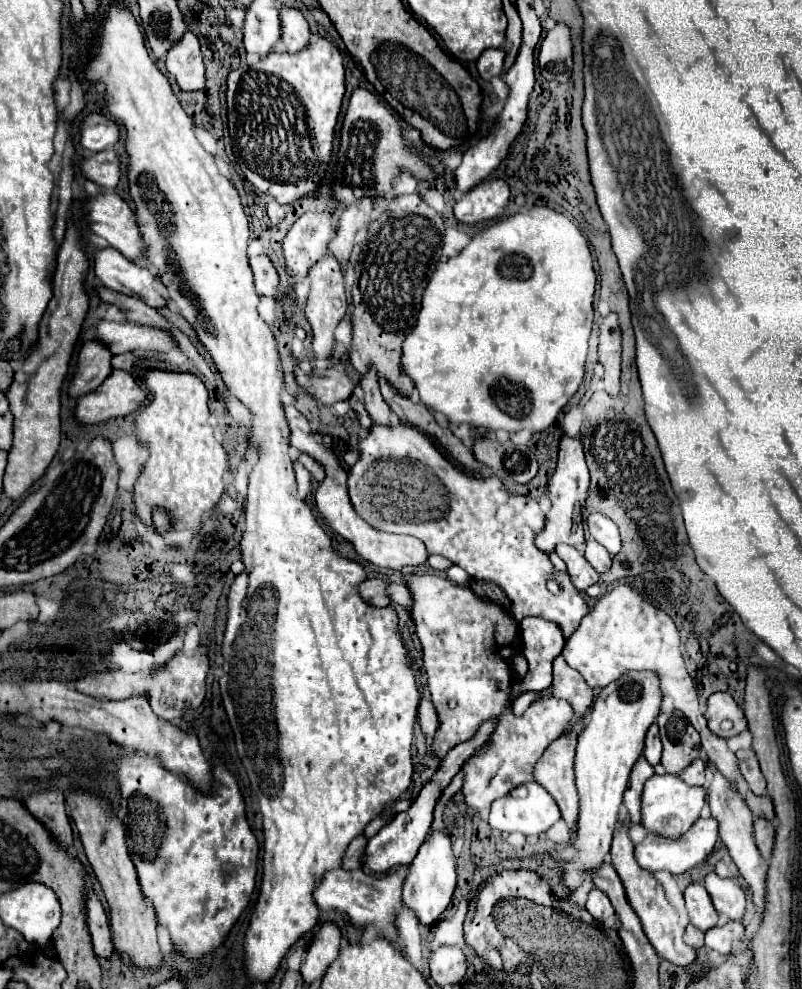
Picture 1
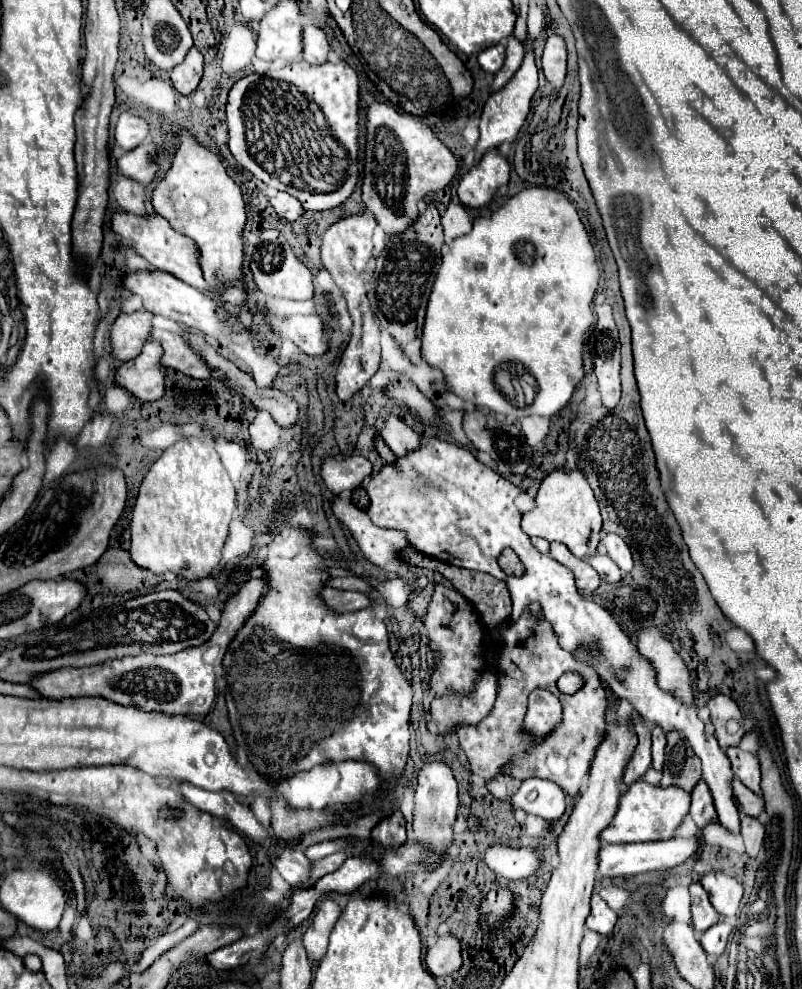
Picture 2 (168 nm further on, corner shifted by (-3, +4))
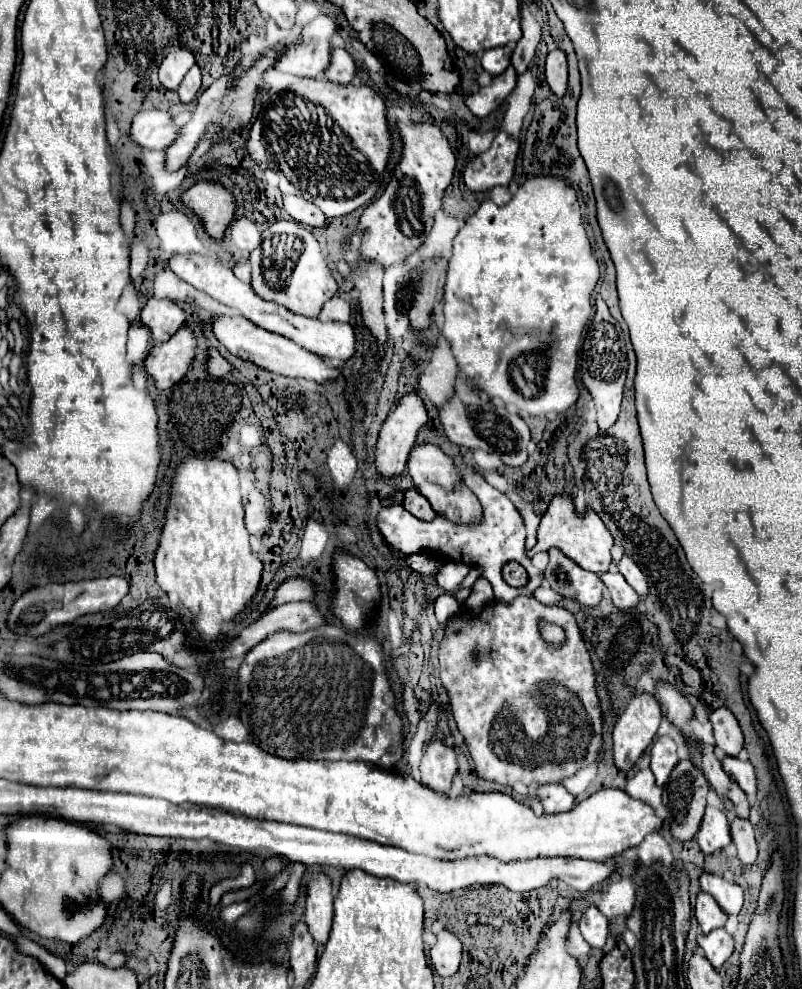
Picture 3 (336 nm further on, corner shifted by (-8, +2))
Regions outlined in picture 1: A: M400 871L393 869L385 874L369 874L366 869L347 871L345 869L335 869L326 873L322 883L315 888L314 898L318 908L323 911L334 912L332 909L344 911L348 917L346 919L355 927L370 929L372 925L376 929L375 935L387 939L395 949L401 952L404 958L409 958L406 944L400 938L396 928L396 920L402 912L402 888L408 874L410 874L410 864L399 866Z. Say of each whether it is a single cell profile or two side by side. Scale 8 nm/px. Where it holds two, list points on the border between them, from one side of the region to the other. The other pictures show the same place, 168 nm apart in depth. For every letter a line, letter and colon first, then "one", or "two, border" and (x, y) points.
A: one

